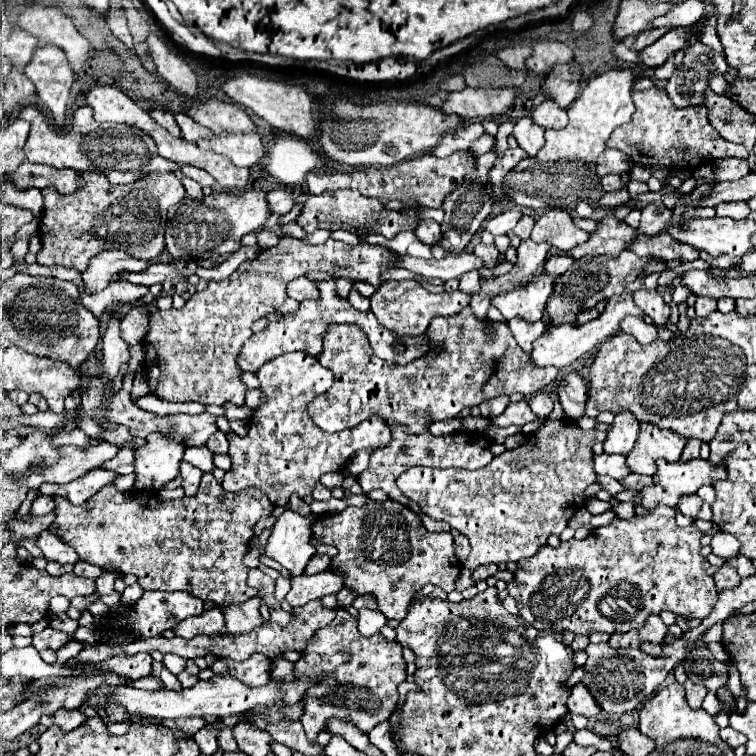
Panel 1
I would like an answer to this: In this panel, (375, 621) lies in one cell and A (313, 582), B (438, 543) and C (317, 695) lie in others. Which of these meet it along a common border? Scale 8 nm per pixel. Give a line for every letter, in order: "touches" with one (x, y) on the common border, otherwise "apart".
A: apart
B: touches (382, 613)
C: touches (361, 634)

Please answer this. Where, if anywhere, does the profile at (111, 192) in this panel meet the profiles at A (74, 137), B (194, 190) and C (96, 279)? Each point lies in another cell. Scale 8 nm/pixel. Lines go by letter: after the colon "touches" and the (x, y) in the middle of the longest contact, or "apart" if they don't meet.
A: touches (133, 181)
B: touches (183, 185)
C: touches (119, 250)

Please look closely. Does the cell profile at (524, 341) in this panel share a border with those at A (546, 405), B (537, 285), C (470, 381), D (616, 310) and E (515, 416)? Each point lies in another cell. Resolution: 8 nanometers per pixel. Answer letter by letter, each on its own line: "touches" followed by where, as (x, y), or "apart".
A: apart
B: touches (525, 319)
C: touches (516, 340)
D: touches (534, 341)
E: apart

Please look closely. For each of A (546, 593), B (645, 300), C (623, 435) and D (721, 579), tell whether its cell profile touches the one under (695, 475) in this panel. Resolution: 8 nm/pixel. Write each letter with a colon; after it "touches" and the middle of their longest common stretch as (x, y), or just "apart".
A: touches (662, 506)
B: apart
C: apart
D: apart

